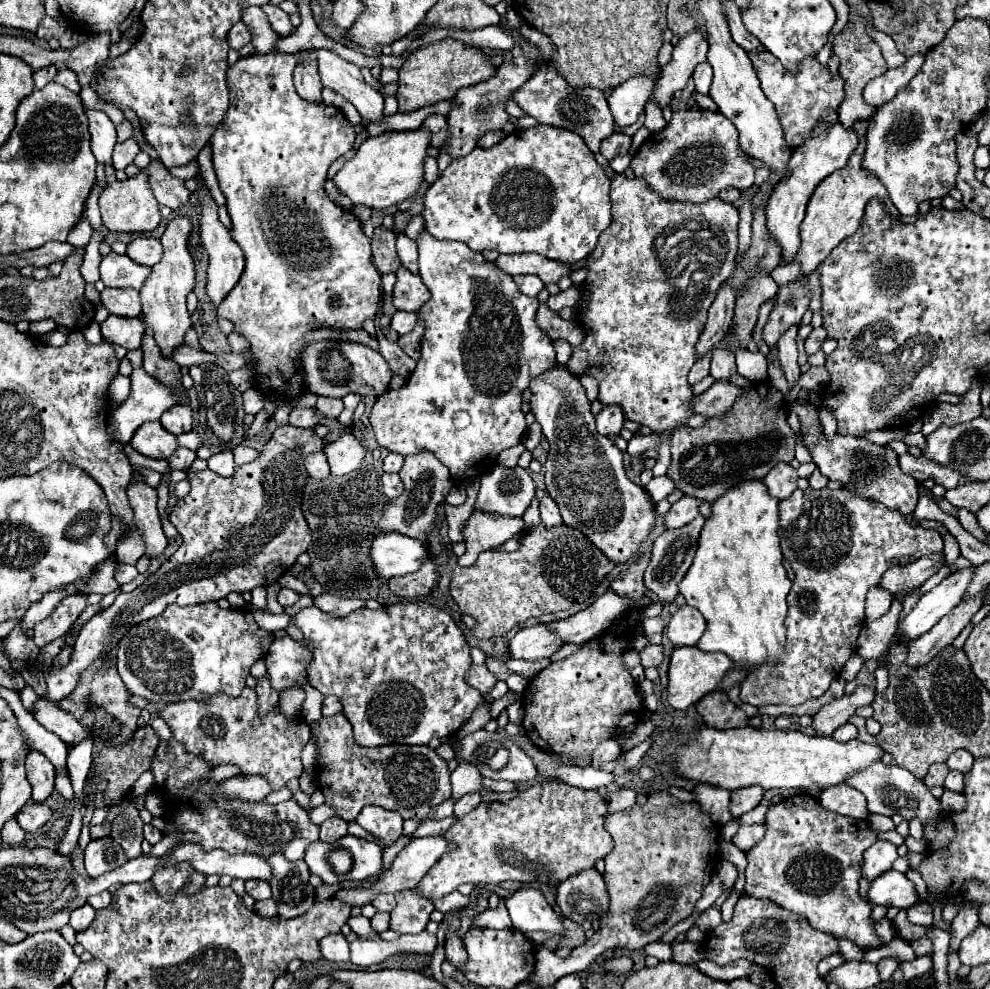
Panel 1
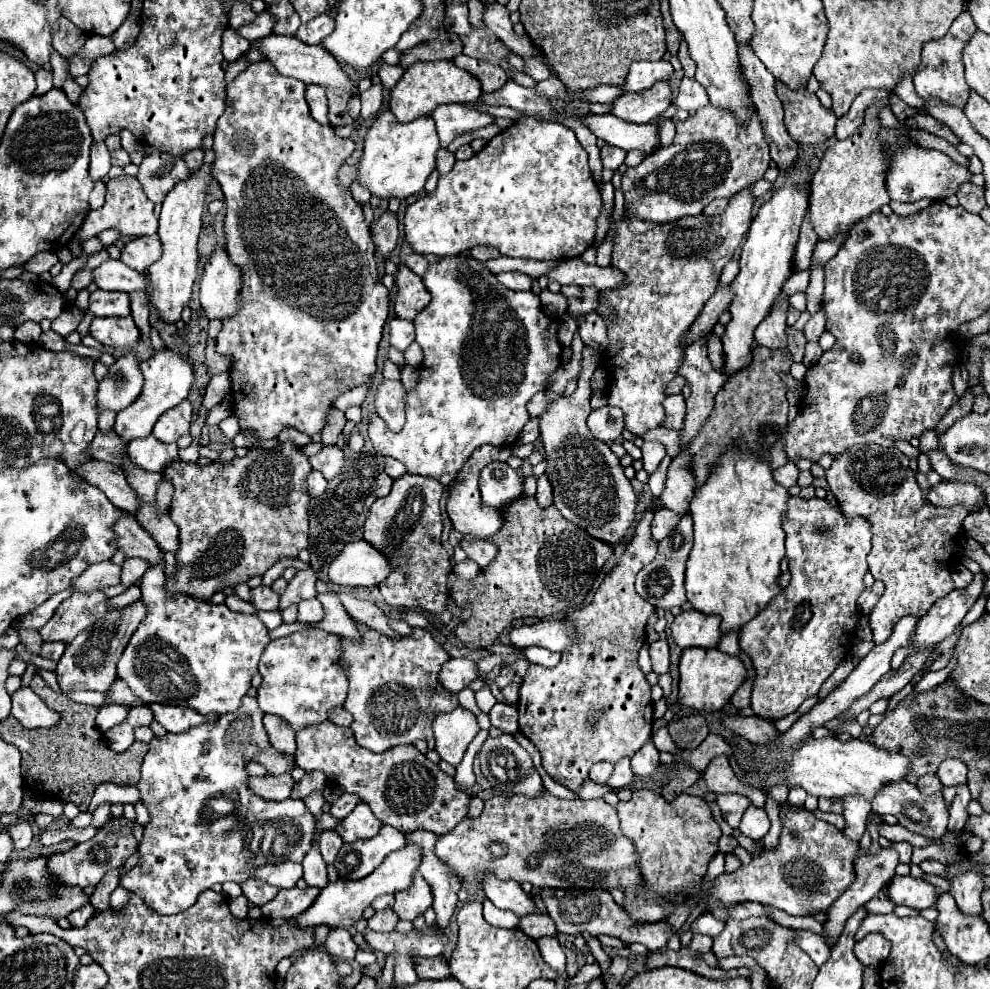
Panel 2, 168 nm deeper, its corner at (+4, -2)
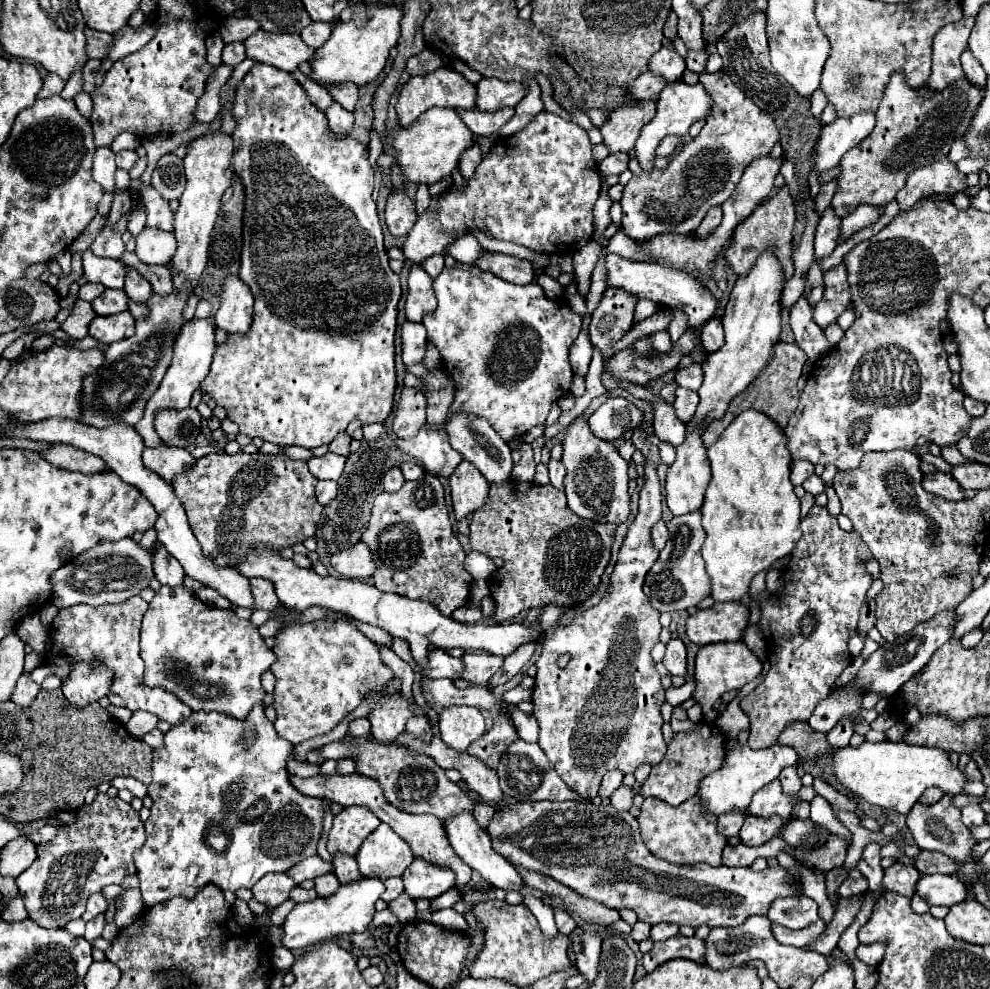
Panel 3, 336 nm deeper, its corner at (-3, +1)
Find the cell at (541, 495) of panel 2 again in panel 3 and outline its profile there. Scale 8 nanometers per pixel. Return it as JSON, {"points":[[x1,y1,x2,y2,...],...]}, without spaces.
{"points":[[550,460,548,462,548,468,550,468,550,482,552,482,552,486,562,488,564,486,562,484,564,482,564,474,566,474,562,460]]}

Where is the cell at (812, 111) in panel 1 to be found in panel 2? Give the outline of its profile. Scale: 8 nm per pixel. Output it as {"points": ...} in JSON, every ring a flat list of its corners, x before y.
{"points":[[783,81,775,83,777,97,785,109,787,133,797,143,827,143,833,139,837,117,825,109,815,93,807,89,789,89]]}

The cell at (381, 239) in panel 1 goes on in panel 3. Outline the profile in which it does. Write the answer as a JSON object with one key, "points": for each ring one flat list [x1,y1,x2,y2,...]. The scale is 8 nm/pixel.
{"points":[[392,190,392,194,388,196,386,214,384,214,388,232,392,236,406,236,412,230,416,218,418,216,416,216,416,210,414,210,414,202,406,194,406,190,400,190,400,192]]}

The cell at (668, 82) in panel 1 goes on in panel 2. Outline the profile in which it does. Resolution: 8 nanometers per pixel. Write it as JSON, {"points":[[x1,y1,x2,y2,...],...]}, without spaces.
{"points":[[659,81,651,89,645,89,641,93,621,95,613,103,611,113,623,121,647,123,649,119,661,115,671,105,671,99,673,99,673,93,669,87,669,81]]}

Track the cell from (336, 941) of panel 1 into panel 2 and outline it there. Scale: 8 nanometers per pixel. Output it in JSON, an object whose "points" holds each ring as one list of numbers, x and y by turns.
{"points":[[333,929,329,931,329,937,325,941,325,951,333,957,333,959,345,959,351,961,355,957,357,945,353,943,351,935,345,929]]}

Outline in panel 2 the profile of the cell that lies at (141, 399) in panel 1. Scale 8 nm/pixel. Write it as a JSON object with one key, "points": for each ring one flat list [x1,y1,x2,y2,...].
{"points":[[165,349,161,353,155,353,151,359,147,361,141,361,139,363,139,369,143,373,143,379,145,379,145,385,143,385,143,391,141,395,135,399,133,405,129,405,127,409,119,411,117,413,117,421,115,421,115,433,127,443,131,439,137,439,137,437,147,437,151,435,151,429,153,425,157,423,157,419,173,409,175,405,179,405,183,399,187,399,189,395,189,389,191,385,195,383,195,371,193,371,193,363,191,359,183,359,179,357,177,353]]}

